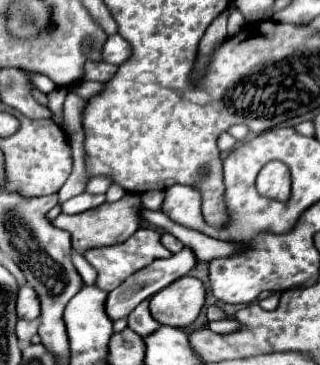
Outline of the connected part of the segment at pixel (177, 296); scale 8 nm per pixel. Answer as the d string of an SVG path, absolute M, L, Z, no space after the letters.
M184 276L150 298L150 312L160 324L184 328L196 320L204 300L206 292L202 282Z

